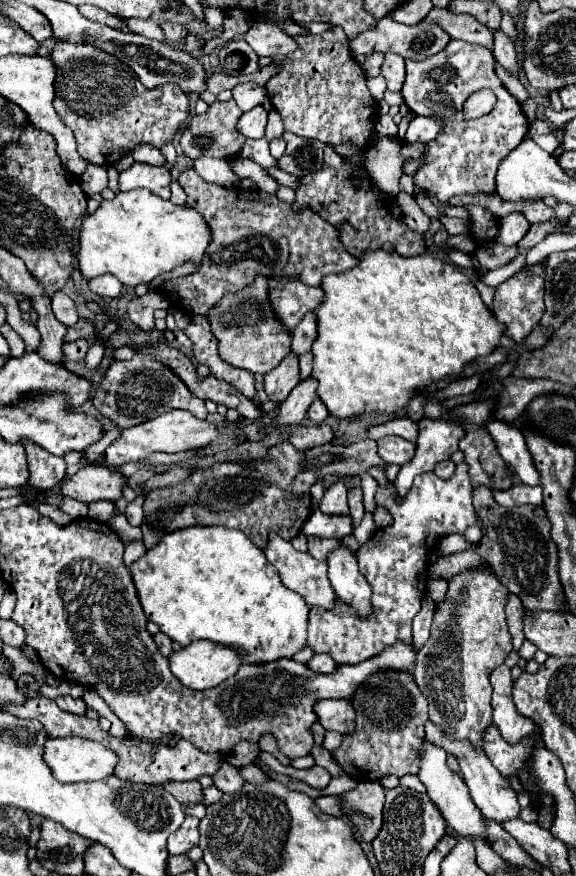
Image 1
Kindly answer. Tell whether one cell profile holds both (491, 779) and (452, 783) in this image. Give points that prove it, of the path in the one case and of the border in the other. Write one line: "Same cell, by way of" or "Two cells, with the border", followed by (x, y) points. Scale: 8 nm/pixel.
Two cells, with the border (459, 773), (469, 789), (469, 796), (473, 799), (473, 802), (484, 817)

